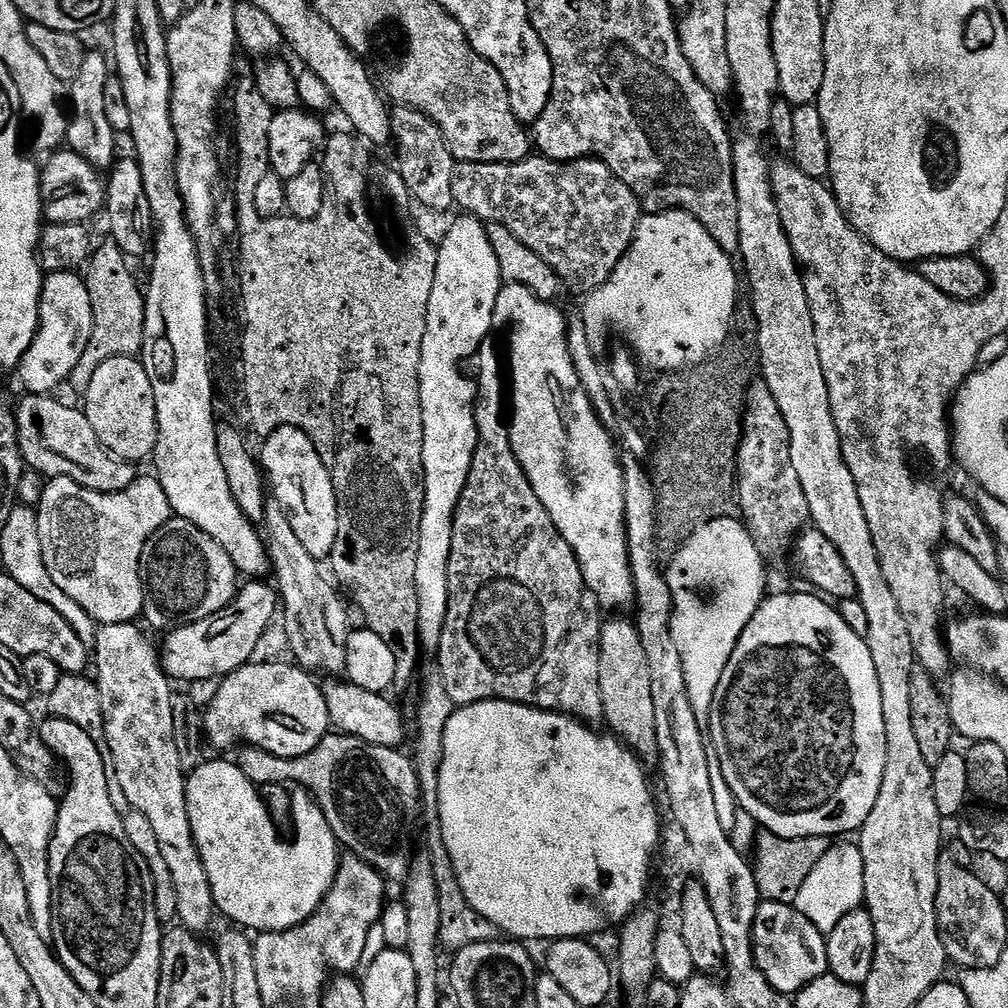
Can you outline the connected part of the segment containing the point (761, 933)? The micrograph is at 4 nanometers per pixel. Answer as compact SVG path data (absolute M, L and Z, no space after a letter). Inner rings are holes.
M770 901L761 903L761 905L760 909L758 907L755 909L750 920L751 949L755 966L775 991L787 994L801 992L814 977L814 971L812 971L812 930L814 930L814 924L810 918L800 913L791 903L780 904L778 901Z

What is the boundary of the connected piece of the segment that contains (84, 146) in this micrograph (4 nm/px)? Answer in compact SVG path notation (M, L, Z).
M89 51L77 73L70 82L70 96L74 106L74 116L67 123L64 134L68 140L69 151L77 153L84 161L90 162L92 168L99 172L109 171L116 160L116 133L110 128L104 110L104 86L110 75L109 59L100 53Z

